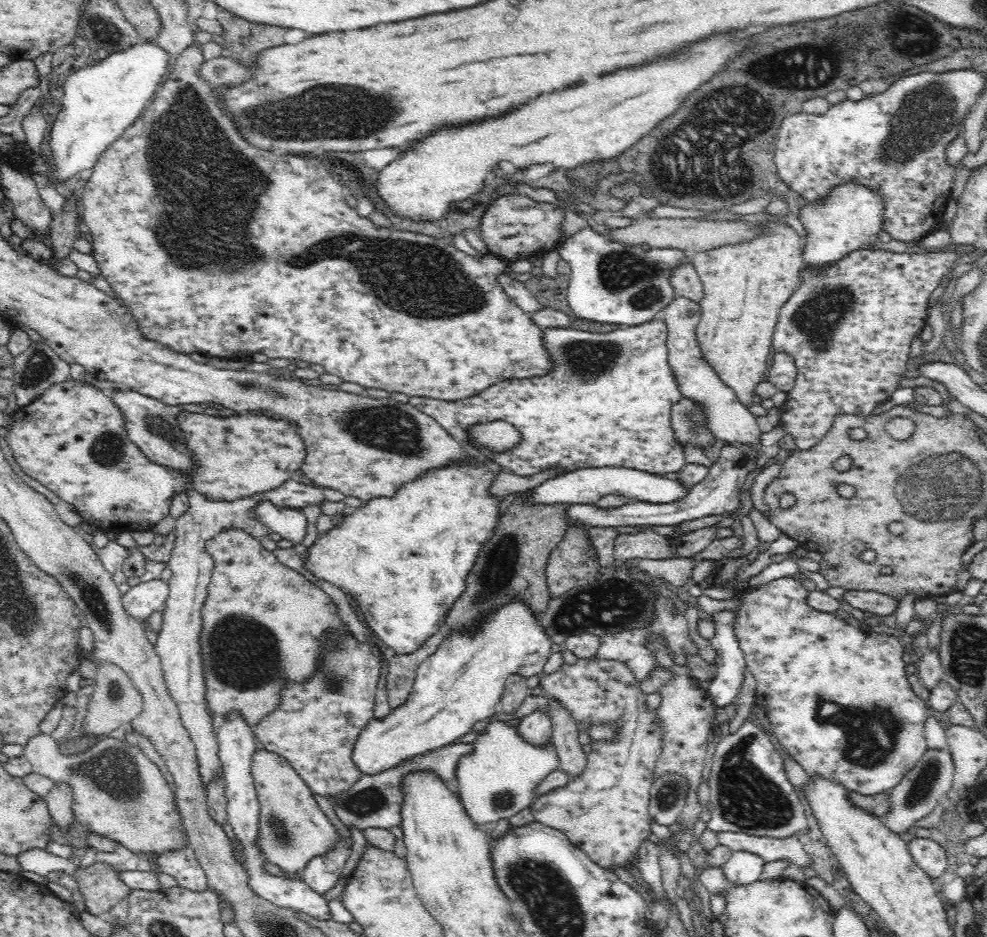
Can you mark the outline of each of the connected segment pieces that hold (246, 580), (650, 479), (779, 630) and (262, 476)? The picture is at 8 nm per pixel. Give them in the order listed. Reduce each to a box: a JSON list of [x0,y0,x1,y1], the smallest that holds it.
[[204,531,348,726],[528,467,688,507],[738,578,931,796],[178,410,306,502]]

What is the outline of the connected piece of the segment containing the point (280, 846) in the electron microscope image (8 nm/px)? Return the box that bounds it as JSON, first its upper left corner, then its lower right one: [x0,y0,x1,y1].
[251,751,339,873]

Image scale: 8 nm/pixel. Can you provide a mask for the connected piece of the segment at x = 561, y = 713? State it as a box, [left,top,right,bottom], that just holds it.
[547,697,588,777]

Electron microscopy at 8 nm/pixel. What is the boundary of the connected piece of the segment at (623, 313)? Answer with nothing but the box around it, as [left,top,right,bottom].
[562,230,692,326]

